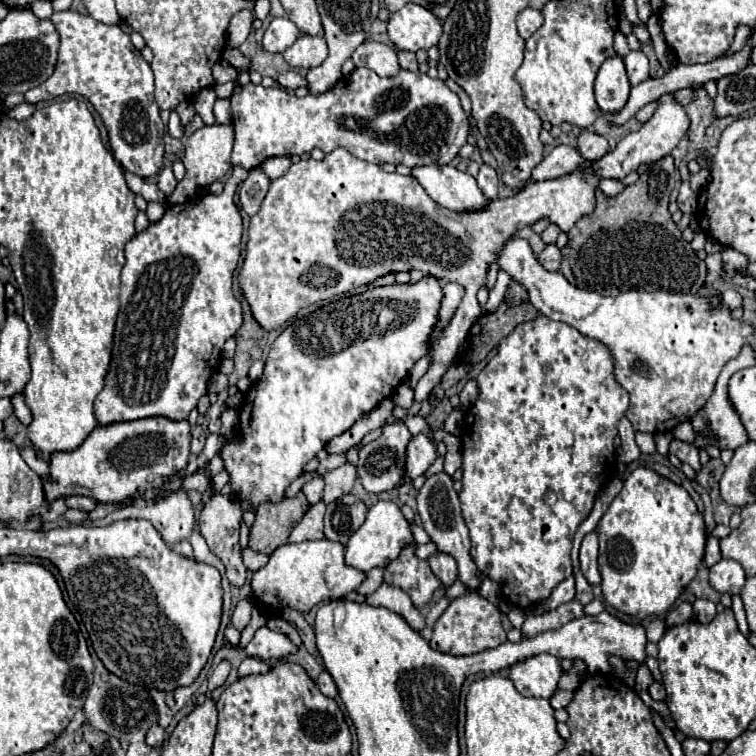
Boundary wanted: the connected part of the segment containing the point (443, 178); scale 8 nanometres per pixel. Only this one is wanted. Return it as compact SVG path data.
M450 164L414 166L412 178L420 182L420 186L434 202L450 210L482 210L488 202L476 180L468 172L460 172Z

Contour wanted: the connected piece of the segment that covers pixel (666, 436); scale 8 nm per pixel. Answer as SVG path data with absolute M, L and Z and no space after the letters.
M664 432L664 434L656 434L654 440L656 440L656 450L658 450L662 456L666 456L666 454L668 454L668 446L670 446L670 442L674 440L674 436L672 436L670 432Z

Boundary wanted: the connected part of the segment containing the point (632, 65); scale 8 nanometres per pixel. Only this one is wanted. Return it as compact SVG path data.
M642 50L630 52L628 56L624 56L624 64L628 70L628 80L632 86L648 80L648 58L644 56Z

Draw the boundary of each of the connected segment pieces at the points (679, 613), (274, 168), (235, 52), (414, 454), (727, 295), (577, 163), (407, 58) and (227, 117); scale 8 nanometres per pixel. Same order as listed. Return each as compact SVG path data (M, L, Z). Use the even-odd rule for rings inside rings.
M684 602L684 604L680 604L678 608L674 608L672 612L668 612L666 624L668 624L668 626L678 626L678 624L688 622L690 618L692 618L692 604Z
M278 156L278 158L268 158L262 162L262 170L264 174L274 180L274 178L280 178L288 168L290 168L290 158L288 156Z
M226 48L224 50L224 54L222 54L222 58L226 60L226 62L230 62L234 68L238 68L238 70L246 70L248 68L248 58L238 50L238 48Z
M424 434L412 436L412 440L408 442L408 450L406 450L404 474L408 474L408 480L414 480L422 476L436 458L438 458L436 448L430 438L426 438Z
M726 290L724 294L722 294L722 300L724 300L724 304L728 306L728 308L742 308L742 296L736 292L736 290Z
M556 146L534 170L532 170L532 180L552 180L566 176L570 172L580 170L584 158L578 148L572 146Z
M400 50L400 52L398 52L398 60L400 60L400 66L402 66L404 70L412 70L412 72L416 72L416 70L418 70L418 62L416 62L416 54Z
M217 99L214 106L217 123L227 124L232 121L231 104L229 99Z

